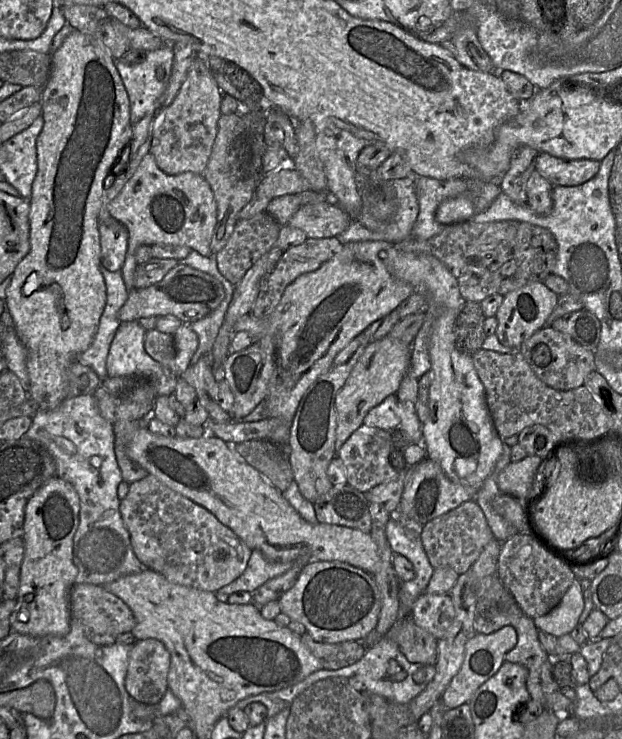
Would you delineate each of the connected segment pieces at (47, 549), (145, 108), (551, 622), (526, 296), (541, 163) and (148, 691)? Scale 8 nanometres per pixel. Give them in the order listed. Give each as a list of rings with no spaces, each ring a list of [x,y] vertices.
[[[56,475],[45,482],[28,500],[25,507],[23,540],[25,553],[21,565],[17,606],[10,616],[11,630],[19,634],[63,637],[70,630],[70,594],[78,569],[73,562],[73,538],[79,525],[80,501],[75,488]]]
[[[165,44],[157,50],[147,53],[146,59],[136,65],[129,65],[122,58],[116,59],[115,64],[130,102],[130,121],[138,123],[146,115],[151,114],[158,106],[159,100],[166,91],[172,74],[174,50],[170,44]]]
[[[575,579],[561,602],[544,616],[533,619],[538,631],[544,631],[555,637],[570,634],[576,627],[583,611],[582,585]]]
[[[530,283],[507,295],[494,317],[498,320],[496,335],[502,345],[519,348],[527,339],[542,329],[559,302],[559,296],[544,283]]]
[[[539,154],[535,169],[553,187],[577,187],[590,181],[599,173],[601,161],[563,160],[549,154]]]
[[[153,638],[136,641],[129,655],[125,689],[138,703],[157,704],[168,688],[170,653]]]

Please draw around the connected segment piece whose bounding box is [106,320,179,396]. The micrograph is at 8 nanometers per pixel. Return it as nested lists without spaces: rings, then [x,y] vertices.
[[[137,320],[121,322],[107,357],[108,378],[142,375],[154,382],[158,396],[169,396],[175,392],[179,376],[166,371],[160,363],[146,352],[144,347],[146,332],[146,329]]]

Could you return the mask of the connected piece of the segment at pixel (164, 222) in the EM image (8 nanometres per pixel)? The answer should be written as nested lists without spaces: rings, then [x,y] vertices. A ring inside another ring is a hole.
[[[149,152],[130,180],[110,202],[108,209],[111,216],[128,230],[127,253],[120,270],[128,289],[135,288],[134,274],[138,265],[135,253],[141,245],[182,245],[203,256],[214,256],[210,244],[217,223],[217,203],[203,175],[192,172],[169,175],[158,167]]]

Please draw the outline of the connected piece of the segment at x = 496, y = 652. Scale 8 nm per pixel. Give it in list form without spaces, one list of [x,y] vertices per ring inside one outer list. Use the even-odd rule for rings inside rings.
[[[505,626],[491,634],[475,633],[465,646],[464,659],[457,674],[442,693],[440,701],[447,709],[469,703],[476,690],[494,676],[505,662],[504,656],[515,647],[517,634],[513,627]]]

